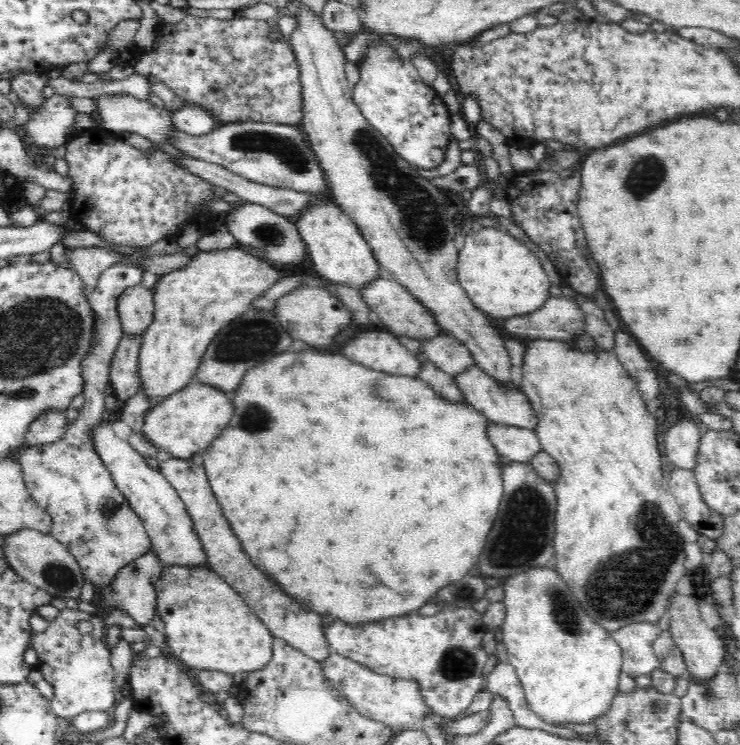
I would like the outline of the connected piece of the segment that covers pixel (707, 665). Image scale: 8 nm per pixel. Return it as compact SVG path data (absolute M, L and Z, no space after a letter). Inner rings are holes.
M676 592L668 598L668 610L670 619L669 631L674 642L682 651L687 672L692 679L699 679L699 682L706 682L714 674L718 674L718 668L724 661L724 646L719 634L710 629L700 613L700 600L698 597L688 597L679 595Z

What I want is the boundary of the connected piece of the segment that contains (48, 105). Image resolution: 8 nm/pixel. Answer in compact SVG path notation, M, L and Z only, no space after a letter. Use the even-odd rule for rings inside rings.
M56 95L40 102L40 106L36 106L34 118L26 124L26 148L54 148L65 144L77 134L74 129L76 114L78 110L70 105L68 95Z

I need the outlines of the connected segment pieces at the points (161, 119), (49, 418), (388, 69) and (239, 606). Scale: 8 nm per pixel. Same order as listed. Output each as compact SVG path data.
M124 94L124 96L107 97L106 95L92 96L92 101L96 101L96 113L103 120L104 130L112 131L117 135L123 132L135 132L144 136L151 144L164 144L170 134L172 128L175 128L170 112L164 107L158 108L150 101L138 99L137 96Z
M49 411L40 415L36 421L30 424L25 435L26 446L43 446L56 443L64 439L67 427L66 414L62 411Z
M390 43L370 45L358 63L360 81L351 90L354 102L366 120L412 167L426 170L444 162L452 138L451 114L440 95L413 71L411 61L402 61Z
M173 563L163 566L160 578L154 582L157 613L165 624L165 637L172 656L185 667L217 670L234 674L249 674L260 670L272 658L273 638L270 629L256 616L246 601L217 573L204 566L184 566Z

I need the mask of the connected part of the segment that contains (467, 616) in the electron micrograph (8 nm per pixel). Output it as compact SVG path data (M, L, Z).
M472 607L444 608L433 616L390 618L384 622L366 624L364 628L360 628L358 624L335 619L324 629L324 638L328 641L331 650L368 667L372 672L396 679L416 681L420 696L424 697L424 705L428 705L435 716L452 718L458 714L464 714L468 706L474 702L475 694L484 688L482 668L484 668L489 654L482 647L482 636L485 628L481 619L482 615Z

